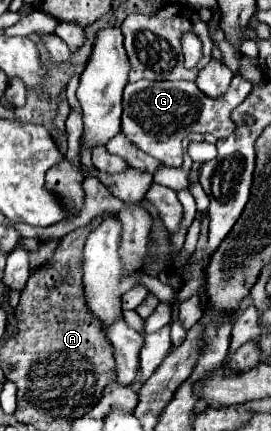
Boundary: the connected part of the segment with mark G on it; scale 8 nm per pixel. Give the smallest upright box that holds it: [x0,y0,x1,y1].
[121,77,251,167]

